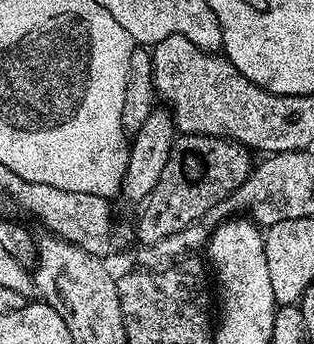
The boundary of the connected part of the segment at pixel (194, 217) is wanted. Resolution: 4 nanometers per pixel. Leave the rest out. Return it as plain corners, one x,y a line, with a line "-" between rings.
206,134
180,135
170,149
170,158
159,182
143,202
145,211
137,218
137,238
141,244
154,246
159,240
187,228
192,222
202,221
206,217
205,213
215,209
220,202
222,205
253,173
255,162
249,157
251,154
246,147
229,138
216,138

